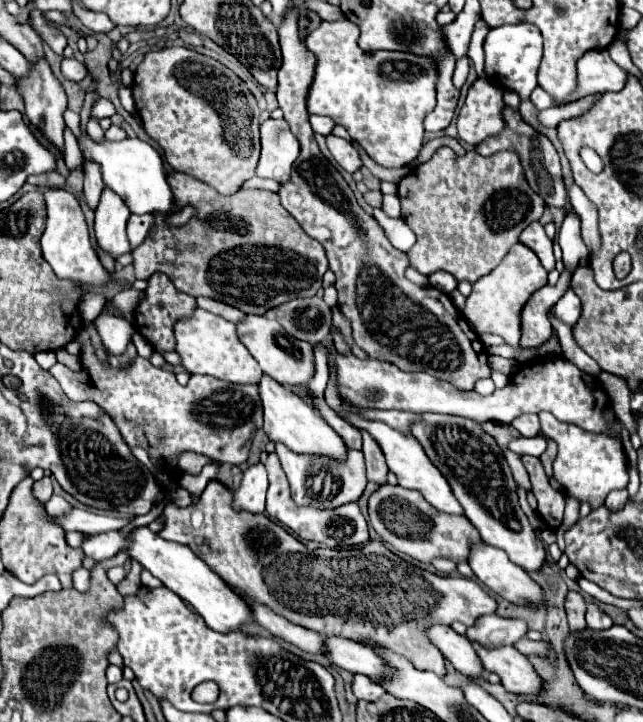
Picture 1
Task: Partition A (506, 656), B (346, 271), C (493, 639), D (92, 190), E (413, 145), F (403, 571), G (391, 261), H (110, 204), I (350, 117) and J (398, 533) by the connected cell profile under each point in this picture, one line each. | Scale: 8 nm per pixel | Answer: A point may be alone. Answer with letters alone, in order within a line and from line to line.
A
B G
C
D
E I
F
H
J

